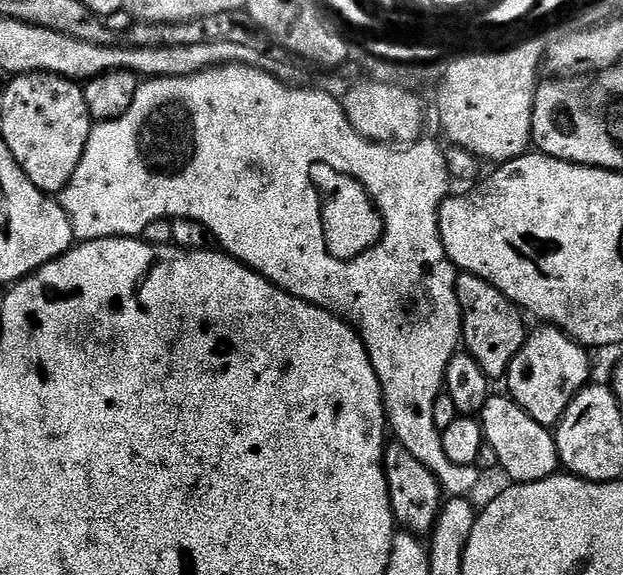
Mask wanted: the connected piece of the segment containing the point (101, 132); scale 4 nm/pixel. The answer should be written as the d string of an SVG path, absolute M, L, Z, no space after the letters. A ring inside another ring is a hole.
M216 66L212 70L205 70L187 78L151 78L143 81L128 112L107 122L91 125L84 156L80 156L80 164L76 164L72 180L68 180L68 184L60 192L60 201L72 224L74 237L78 242L91 242L101 238L137 238L144 232L144 228L148 228L148 224L152 224L152 220L157 218L187 218L204 224L204 228L208 228L208 232L214 237L215 243L231 258L244 263L258 274L263 274L268 281L288 291L292 296L332 312L358 331L372 360L372 368L382 385L382 400L393 437L404 448L408 448L408 452L416 456L416 460L420 460L424 468L433 472L439 486L447 495L473 495L473 490L478 486L479 475L468 472L467 467L457 466L452 464L452 460L448 460L448 452L444 452L442 431L436 428L436 419L432 416L432 404L436 404L438 395L443 393L448 364L463 345L462 309L458 303L456 289L458 274L454 263L446 257L446 249L440 236L438 213L451 193L450 175L464 182L475 177L476 180L479 177L479 159L458 147L449 147L445 154L436 143L426 142L427 140L411 142L401 148L370 142L367 138L361 138L356 128L352 128L337 97L333 98L322 90L294 89L298 88L247 66ZM189 146L191 154L183 156L181 166L178 157L181 156L182 150L188 149Z

